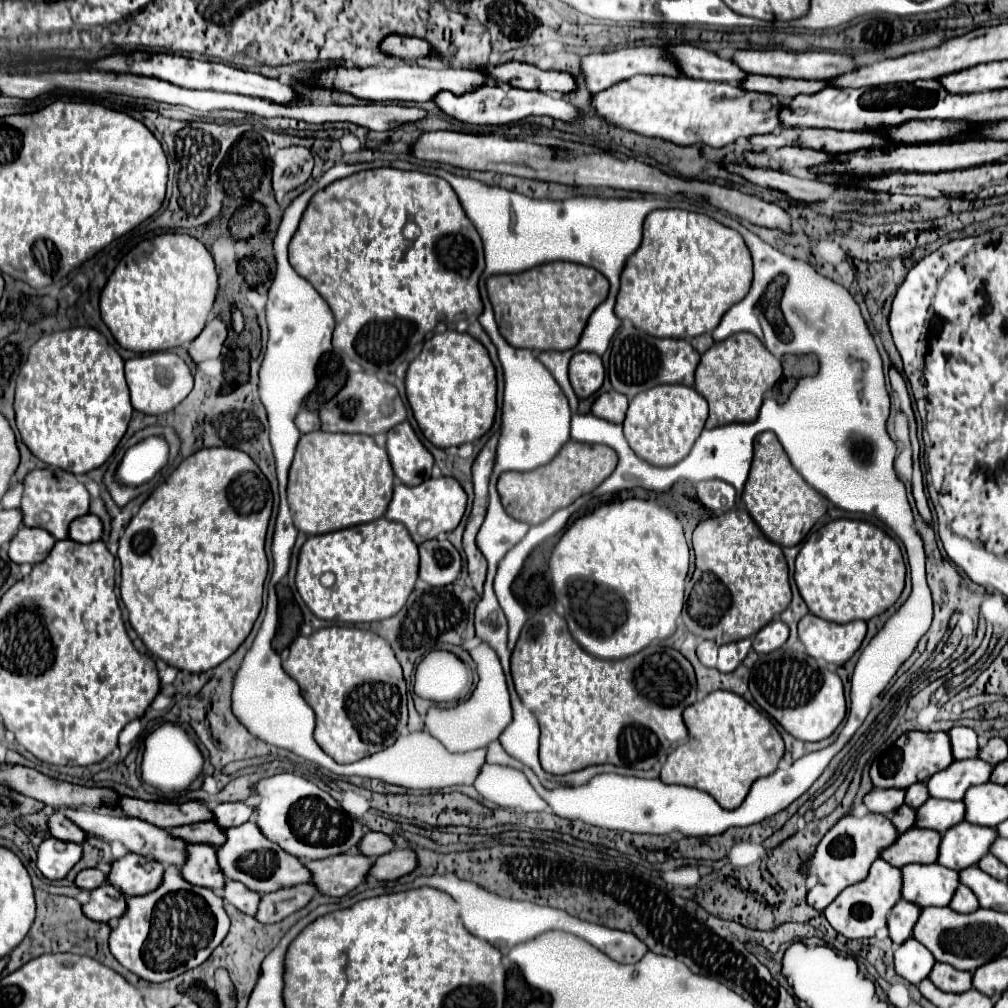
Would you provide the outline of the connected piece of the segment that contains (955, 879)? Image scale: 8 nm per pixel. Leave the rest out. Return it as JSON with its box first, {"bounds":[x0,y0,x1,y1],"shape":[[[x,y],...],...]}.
{"bounds":[901,862,959,908],"shape":[[[937,862],[907,864],[901,868],[901,874],[901,898],[917,904],[919,908],[947,906],[959,884],[959,874],[955,870],[947,870]]]}

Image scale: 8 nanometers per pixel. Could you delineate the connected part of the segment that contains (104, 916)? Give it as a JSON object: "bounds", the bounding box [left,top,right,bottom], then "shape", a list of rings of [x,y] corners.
{"bounds":[83,884,127,922],"shape":[[[103,884],[91,892],[91,900],[83,906],[87,918],[95,922],[109,922],[113,918],[121,918],[127,910],[127,898],[113,884]]]}

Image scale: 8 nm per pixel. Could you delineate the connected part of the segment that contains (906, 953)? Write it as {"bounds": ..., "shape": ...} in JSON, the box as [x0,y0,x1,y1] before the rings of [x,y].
{"bounds":[895,938,935,984],"shape":[[[915,938],[905,940],[895,950],[895,972],[911,984],[919,984],[923,978],[927,978],[933,964],[935,958],[931,956],[931,952]]]}

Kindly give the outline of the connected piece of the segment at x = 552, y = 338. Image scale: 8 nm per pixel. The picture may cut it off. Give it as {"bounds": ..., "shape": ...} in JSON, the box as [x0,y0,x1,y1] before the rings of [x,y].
{"bounds":[485,262,609,350],"shape":[[[549,262],[521,274],[497,274],[485,282],[501,336],[515,348],[569,350],[579,342],[591,312],[607,298],[609,284],[595,270],[575,262]]]}

